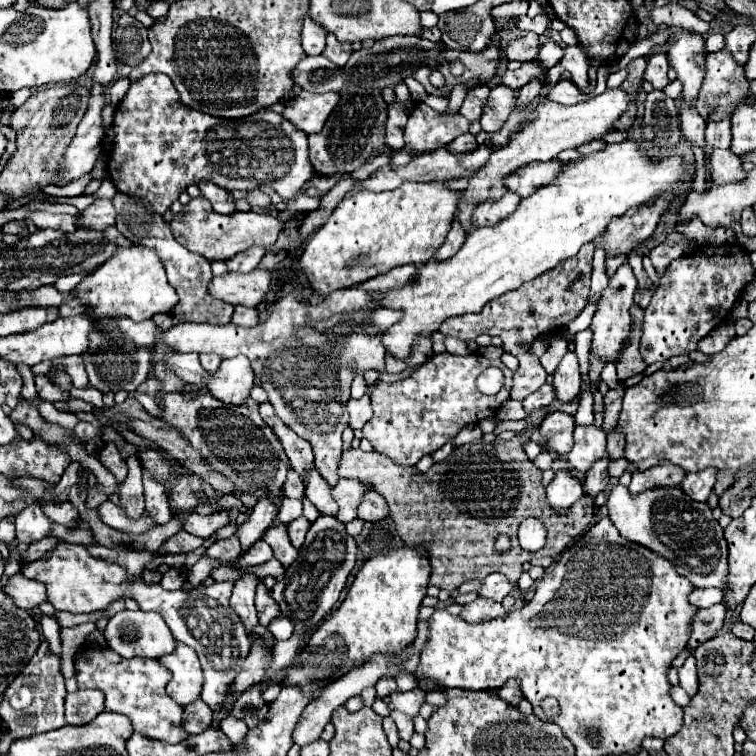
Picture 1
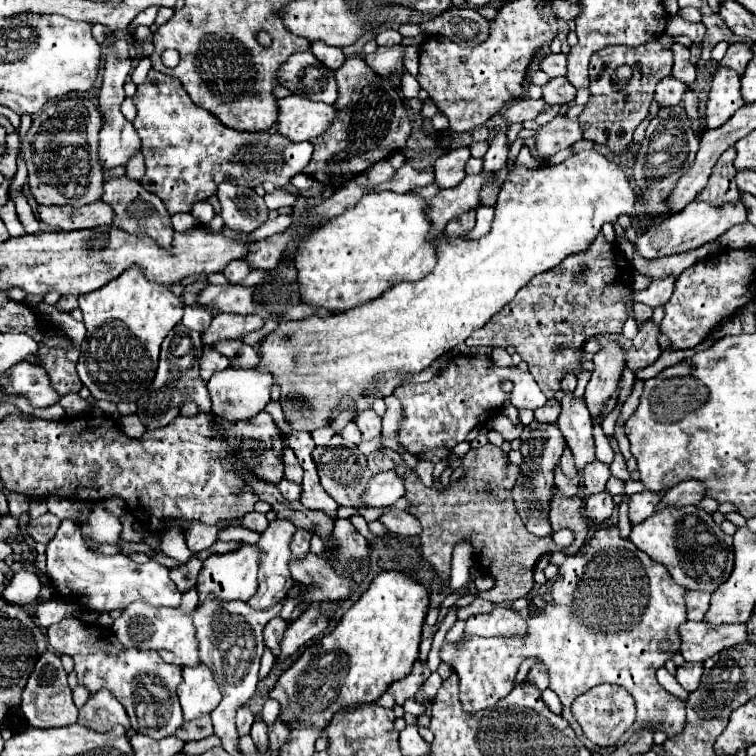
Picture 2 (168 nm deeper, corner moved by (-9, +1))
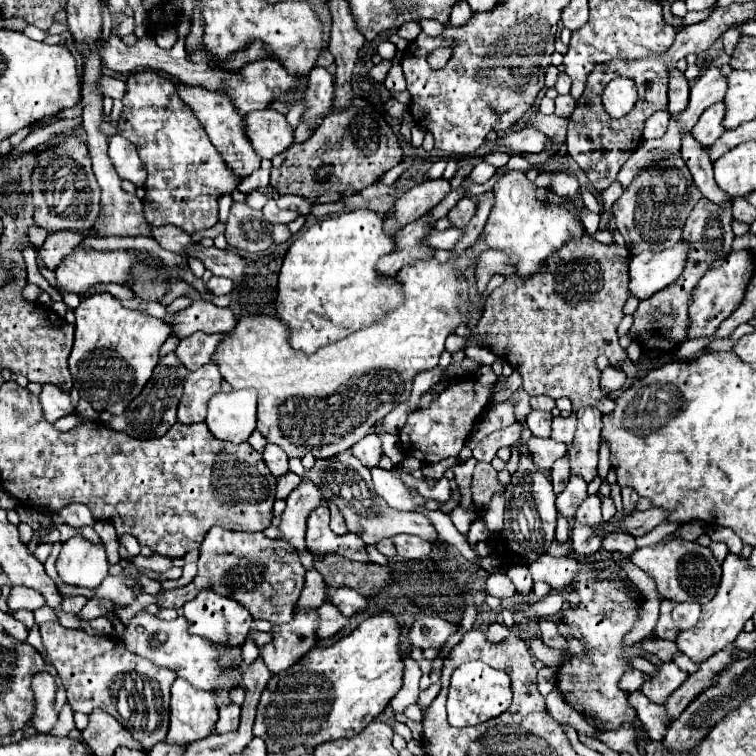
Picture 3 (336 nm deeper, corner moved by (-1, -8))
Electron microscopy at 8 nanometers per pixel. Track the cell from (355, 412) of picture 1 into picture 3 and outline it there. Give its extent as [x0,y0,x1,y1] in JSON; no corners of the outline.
[352,433,382,469]

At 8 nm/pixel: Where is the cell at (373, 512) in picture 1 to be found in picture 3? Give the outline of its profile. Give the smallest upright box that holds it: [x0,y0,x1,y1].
[392,533,430,559]

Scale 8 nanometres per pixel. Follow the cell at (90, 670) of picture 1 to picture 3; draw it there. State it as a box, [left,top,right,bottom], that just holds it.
[40,623,176,751]

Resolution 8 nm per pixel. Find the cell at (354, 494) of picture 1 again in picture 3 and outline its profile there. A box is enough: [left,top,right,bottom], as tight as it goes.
[370,467,424,511]

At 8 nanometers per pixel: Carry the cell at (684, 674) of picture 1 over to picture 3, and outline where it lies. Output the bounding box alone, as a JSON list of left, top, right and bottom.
[640,663,688,703]

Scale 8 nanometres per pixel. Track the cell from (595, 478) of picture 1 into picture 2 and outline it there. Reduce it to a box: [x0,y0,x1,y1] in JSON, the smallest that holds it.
[584,492,614,526]

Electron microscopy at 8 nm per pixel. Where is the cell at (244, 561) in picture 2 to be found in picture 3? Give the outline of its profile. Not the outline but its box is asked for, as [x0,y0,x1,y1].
[184,589,252,645]

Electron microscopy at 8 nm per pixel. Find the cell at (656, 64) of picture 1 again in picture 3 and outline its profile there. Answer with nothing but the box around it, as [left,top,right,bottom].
[644,109,670,139]

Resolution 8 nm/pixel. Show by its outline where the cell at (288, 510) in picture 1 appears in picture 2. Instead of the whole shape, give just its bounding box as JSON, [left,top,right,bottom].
[218,527,259,544]

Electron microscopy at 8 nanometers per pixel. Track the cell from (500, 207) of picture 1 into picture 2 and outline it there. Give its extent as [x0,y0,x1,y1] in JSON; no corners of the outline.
[464,206,494,240]

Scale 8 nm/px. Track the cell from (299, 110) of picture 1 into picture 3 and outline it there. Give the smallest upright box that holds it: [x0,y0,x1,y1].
[246,107,294,159]

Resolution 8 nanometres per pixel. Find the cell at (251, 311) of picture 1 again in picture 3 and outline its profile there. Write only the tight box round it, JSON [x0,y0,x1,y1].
[176,333,226,371]

